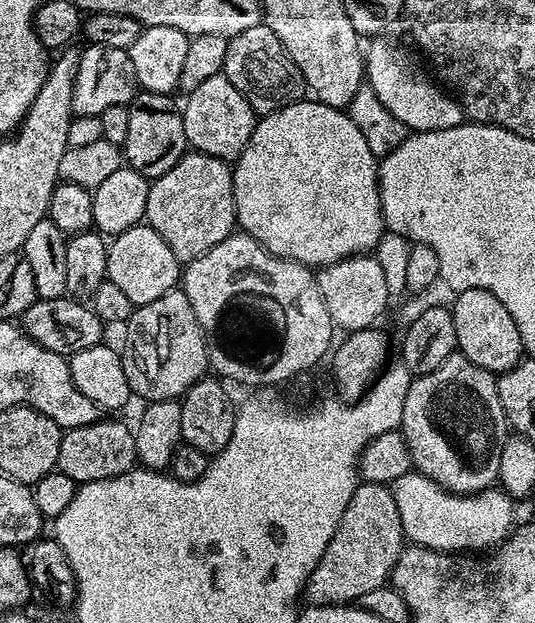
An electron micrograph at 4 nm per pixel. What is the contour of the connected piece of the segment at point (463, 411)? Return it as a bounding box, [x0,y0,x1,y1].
[399,354,511,496]

